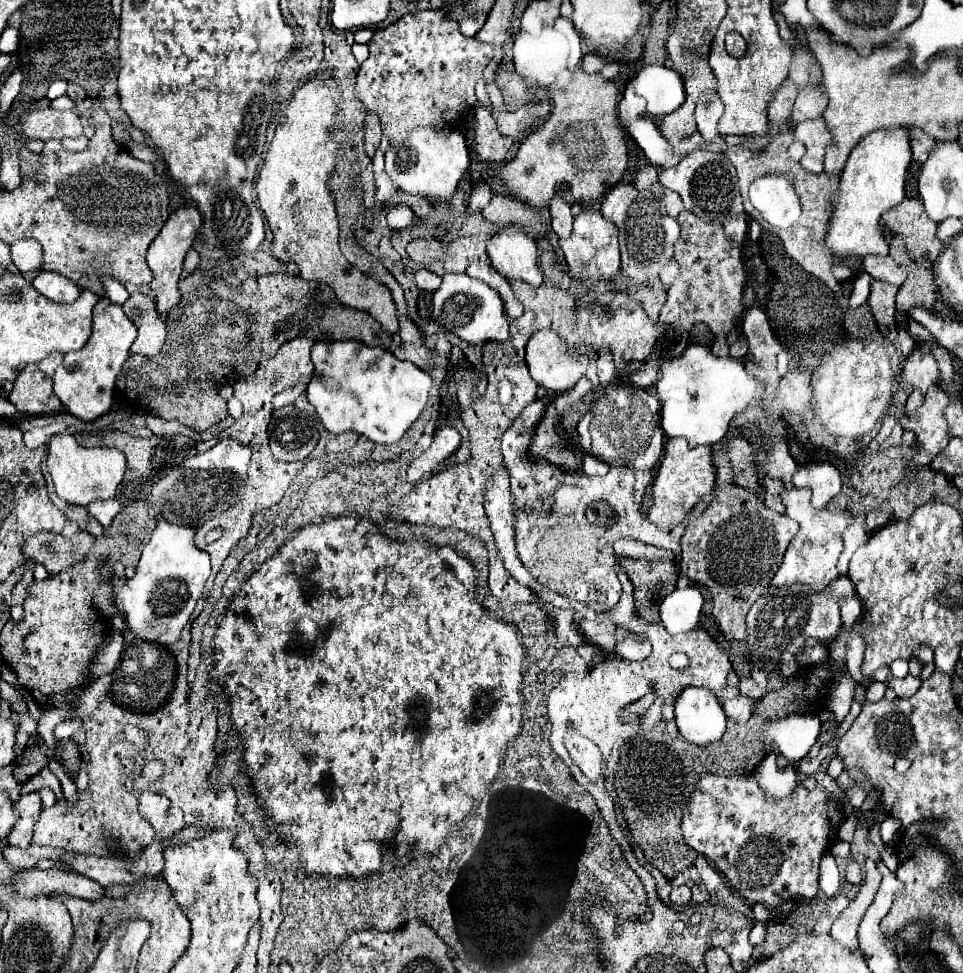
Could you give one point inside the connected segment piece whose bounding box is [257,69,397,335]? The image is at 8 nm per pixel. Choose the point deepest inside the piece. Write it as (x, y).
(292, 188)

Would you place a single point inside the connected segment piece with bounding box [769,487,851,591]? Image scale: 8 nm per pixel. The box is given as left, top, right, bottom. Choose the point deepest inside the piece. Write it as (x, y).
(811, 557)

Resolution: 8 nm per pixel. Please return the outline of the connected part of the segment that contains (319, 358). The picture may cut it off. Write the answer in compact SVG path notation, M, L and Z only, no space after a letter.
M319 341L311 349L311 361L315 375L307 385L307 399L331 433L355 431L375 443L391 445L399 441L399 435L403 437L427 403L431 377L385 349L367 347L359 341Z

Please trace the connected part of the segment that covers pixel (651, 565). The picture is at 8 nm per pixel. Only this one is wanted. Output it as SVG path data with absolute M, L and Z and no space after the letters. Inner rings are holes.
M621 557L619 563L635 587L635 609L639 617L649 621L651 615L659 615L659 605L663 603L665 595L675 589L677 583L675 563L671 559L645 561L629 557Z

